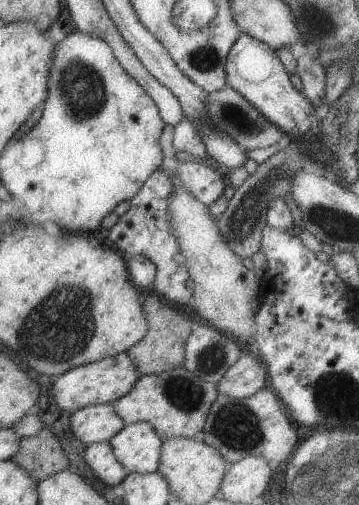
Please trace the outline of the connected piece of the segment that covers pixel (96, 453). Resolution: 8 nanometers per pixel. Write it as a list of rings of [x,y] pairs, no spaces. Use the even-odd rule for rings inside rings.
[[[98,442],[84,447],[83,458],[98,482],[111,488],[122,483],[128,474],[124,466],[116,459],[109,442]]]

